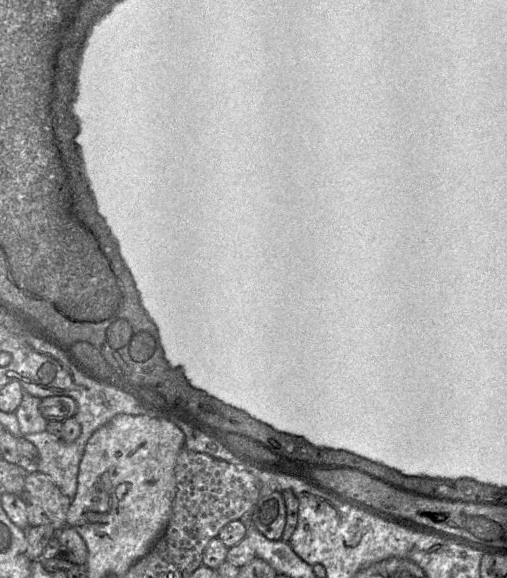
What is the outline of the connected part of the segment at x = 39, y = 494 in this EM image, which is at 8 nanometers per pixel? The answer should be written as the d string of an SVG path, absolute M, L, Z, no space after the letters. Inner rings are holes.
M28 473L20 498L25 504L30 527L50 525L57 533L67 526L67 512L72 499L63 495L45 474Z

